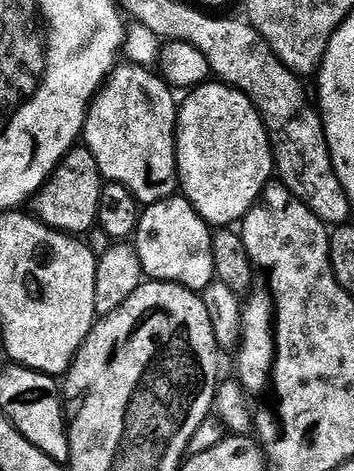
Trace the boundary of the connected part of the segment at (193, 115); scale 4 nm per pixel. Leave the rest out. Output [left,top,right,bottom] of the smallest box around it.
[176,83,274,227]

